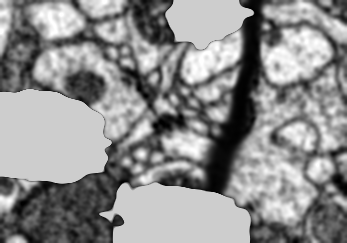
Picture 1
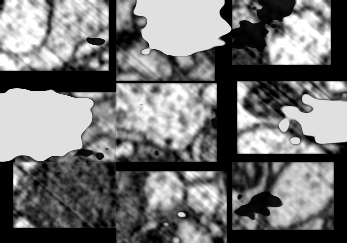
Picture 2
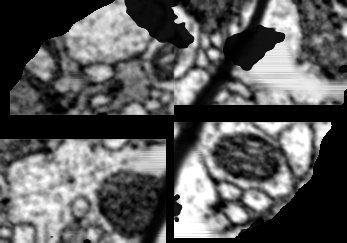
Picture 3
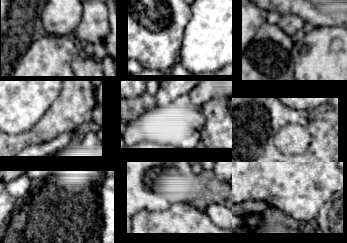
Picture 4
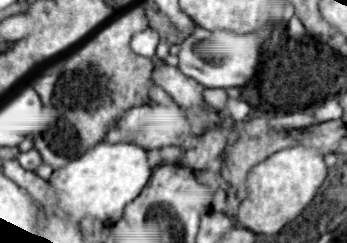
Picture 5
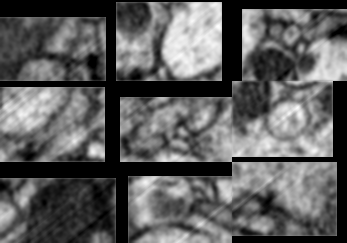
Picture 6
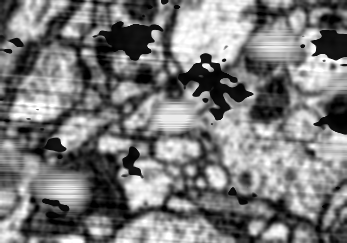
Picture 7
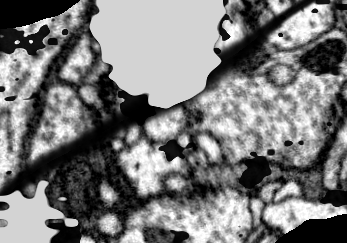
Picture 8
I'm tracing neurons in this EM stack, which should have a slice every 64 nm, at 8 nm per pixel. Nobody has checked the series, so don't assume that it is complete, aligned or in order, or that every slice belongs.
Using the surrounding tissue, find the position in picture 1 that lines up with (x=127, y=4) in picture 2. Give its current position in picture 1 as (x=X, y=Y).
(x=164, y=89)

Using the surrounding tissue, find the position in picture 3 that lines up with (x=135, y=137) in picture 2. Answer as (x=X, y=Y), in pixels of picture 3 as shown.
(x=49, y=144)

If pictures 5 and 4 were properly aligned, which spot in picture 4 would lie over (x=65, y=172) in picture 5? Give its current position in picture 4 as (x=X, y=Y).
(x=255, y=26)

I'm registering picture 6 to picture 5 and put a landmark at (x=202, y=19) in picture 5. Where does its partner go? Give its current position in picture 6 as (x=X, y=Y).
(x=184, y=234)

